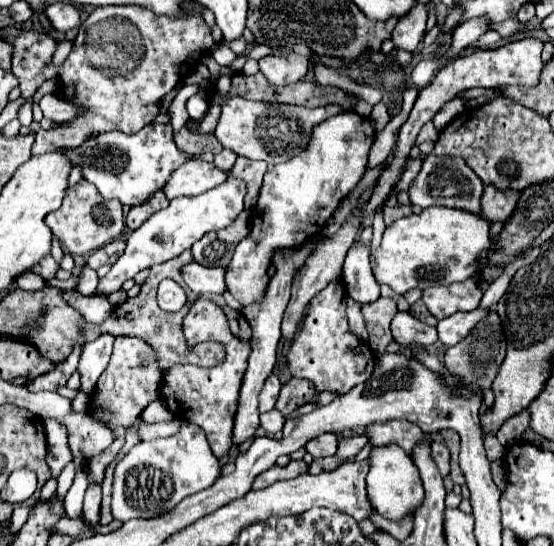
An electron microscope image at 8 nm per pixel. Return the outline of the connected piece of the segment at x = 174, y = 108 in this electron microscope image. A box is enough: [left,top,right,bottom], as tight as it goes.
[168,84,200,132]

